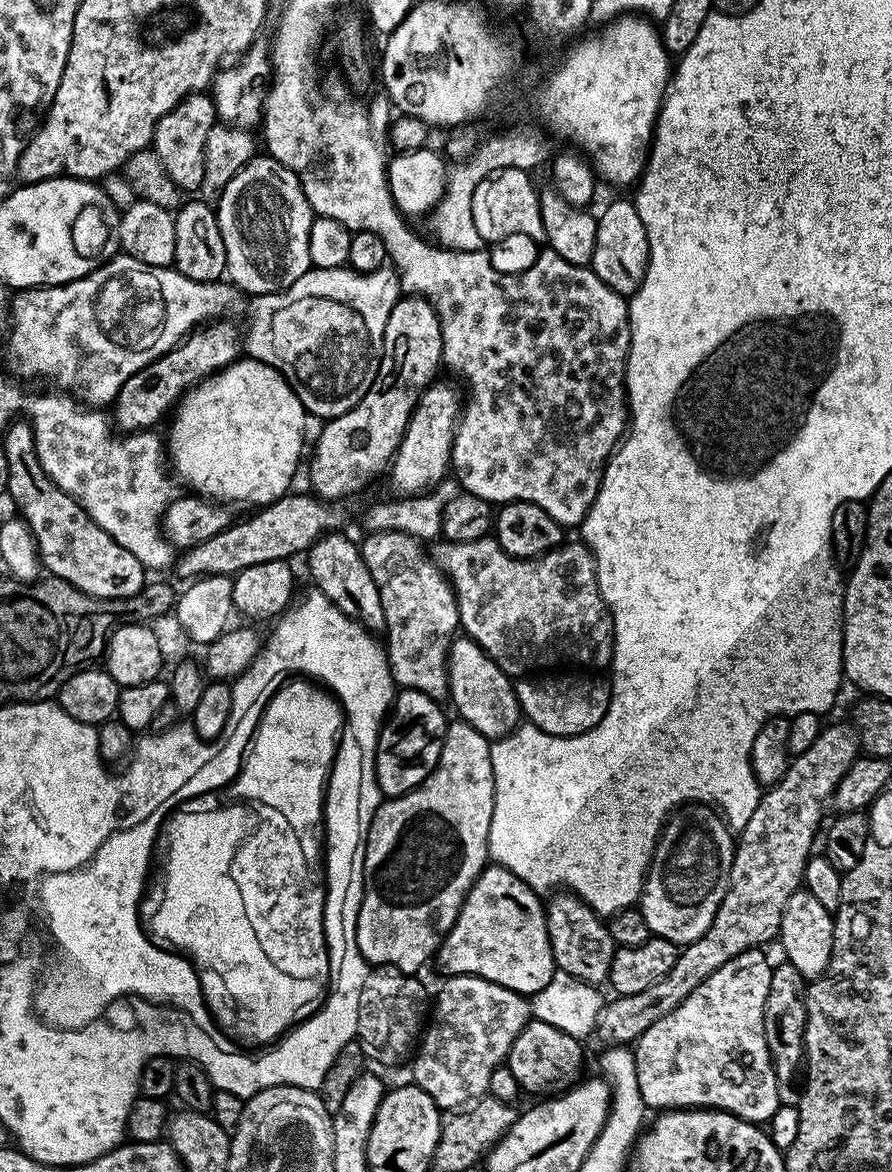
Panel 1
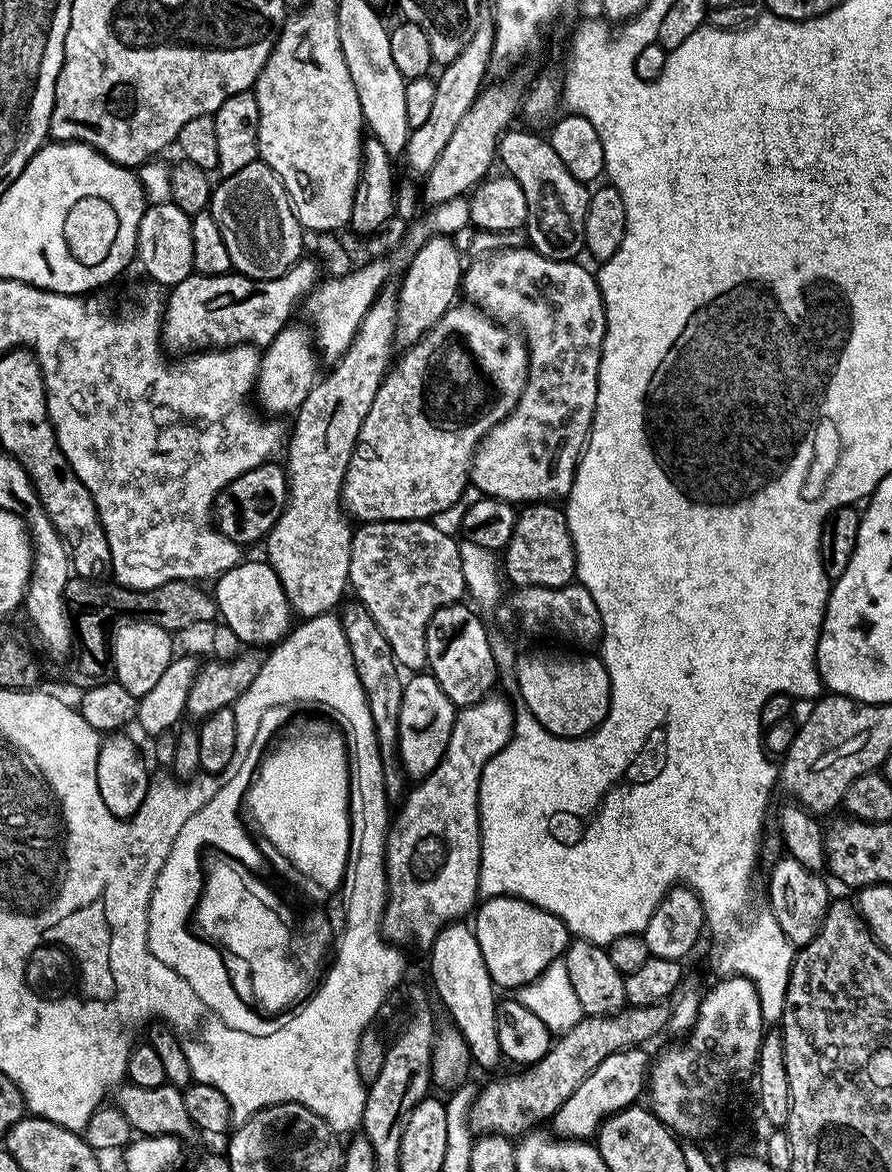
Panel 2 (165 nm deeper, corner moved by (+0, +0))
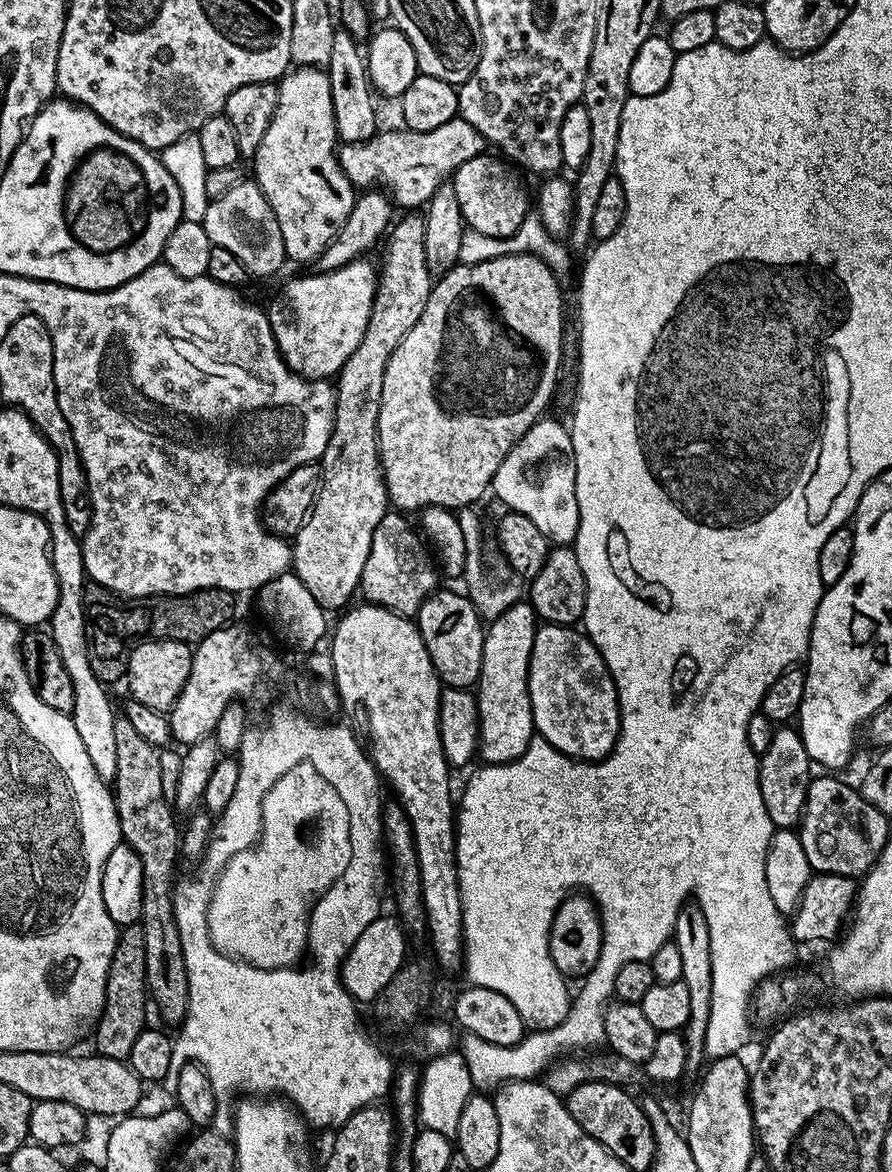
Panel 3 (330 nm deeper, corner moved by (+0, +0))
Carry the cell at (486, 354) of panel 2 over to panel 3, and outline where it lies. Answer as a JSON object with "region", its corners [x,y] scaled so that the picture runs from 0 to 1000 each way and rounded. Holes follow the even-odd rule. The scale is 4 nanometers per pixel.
{"region":[[[572,214],[566,218],[556,218],[547,223],[536,224],[535,225],[512,224],[511,228],[502,230],[485,241],[484,250],[478,258],[478,261],[473,265],[473,271],[469,271],[465,278],[455,285],[455,288],[451,288],[451,292],[446,292],[446,295],[437,302],[437,309],[433,309],[433,319],[428,323],[428,343],[424,350],[424,381],[426,382],[426,400],[430,403],[430,414],[435,419],[435,426],[441,434],[447,435],[453,439],[470,438],[480,433],[496,433],[506,435],[512,435],[525,431],[533,431],[534,427],[538,427],[552,416],[552,409],[558,401],[558,398],[563,398],[563,394],[567,391],[567,387],[578,376],[583,375],[590,370],[590,367],[594,367],[594,363],[599,363],[601,359],[611,354],[610,352],[614,348],[614,344],[619,341],[619,337],[623,334],[623,323],[628,321],[628,310],[632,307],[632,253],[628,250],[630,245],[629,240],[626,239],[615,227],[607,219],[590,215]]]}

